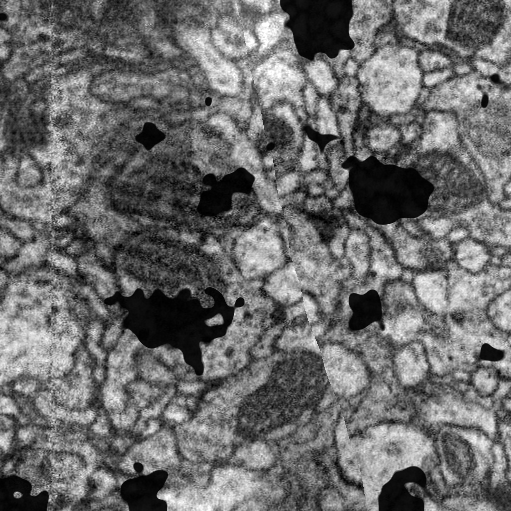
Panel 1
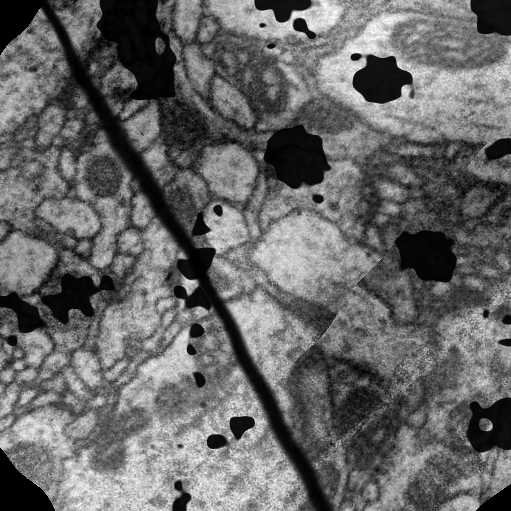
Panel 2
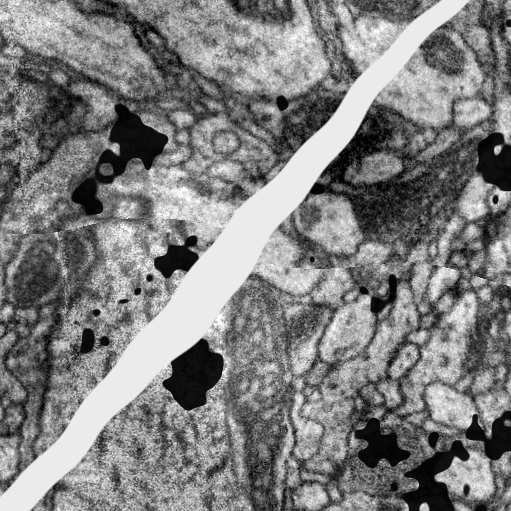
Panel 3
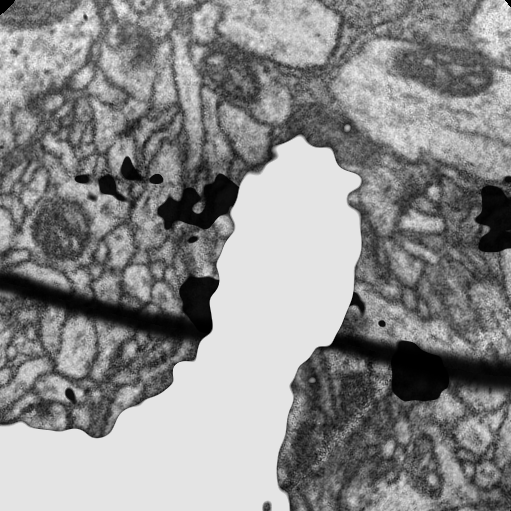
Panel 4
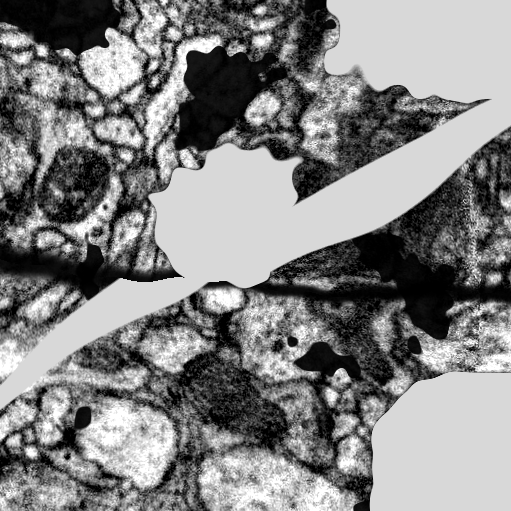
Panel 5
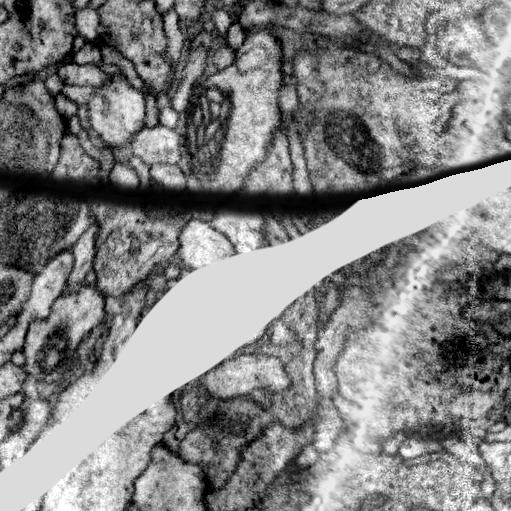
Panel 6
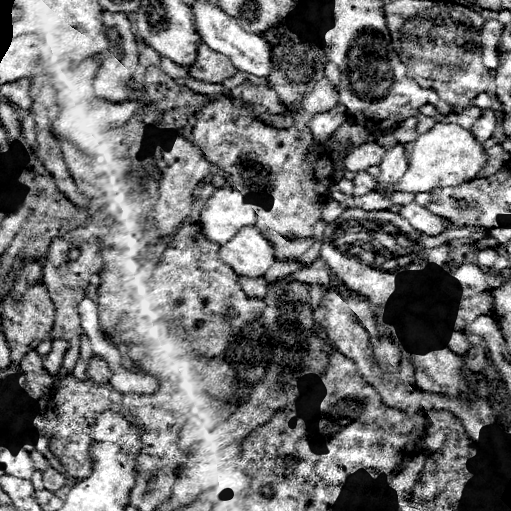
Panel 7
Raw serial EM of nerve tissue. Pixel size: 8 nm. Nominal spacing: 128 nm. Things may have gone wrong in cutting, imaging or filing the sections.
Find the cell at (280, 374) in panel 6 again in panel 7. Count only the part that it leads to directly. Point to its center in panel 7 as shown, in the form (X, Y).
(185, 168)

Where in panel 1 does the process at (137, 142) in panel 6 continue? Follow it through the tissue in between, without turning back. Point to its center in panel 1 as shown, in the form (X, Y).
(381, 138)

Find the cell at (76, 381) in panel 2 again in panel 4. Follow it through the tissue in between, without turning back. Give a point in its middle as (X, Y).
(81, 414)

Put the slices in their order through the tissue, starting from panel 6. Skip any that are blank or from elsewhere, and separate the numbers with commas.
6, 7, 1, 5, 4, 2, 3

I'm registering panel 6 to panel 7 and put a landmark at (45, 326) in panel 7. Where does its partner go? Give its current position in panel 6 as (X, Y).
(377, 460)

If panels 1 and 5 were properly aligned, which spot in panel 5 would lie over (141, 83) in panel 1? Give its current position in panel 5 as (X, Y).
(358, 101)

